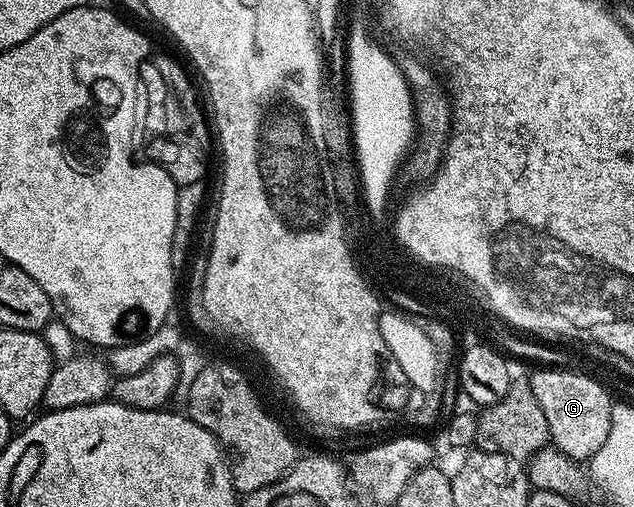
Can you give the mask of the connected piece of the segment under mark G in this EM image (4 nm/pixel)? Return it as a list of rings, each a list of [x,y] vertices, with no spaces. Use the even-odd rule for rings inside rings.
[[[538,368],[530,375],[534,400],[546,412],[548,437],[551,445],[566,456],[590,460],[606,444],[610,432],[610,412],[614,405],[609,387],[588,375],[567,368]],[[610,394],[610,395],[608,395]]]

